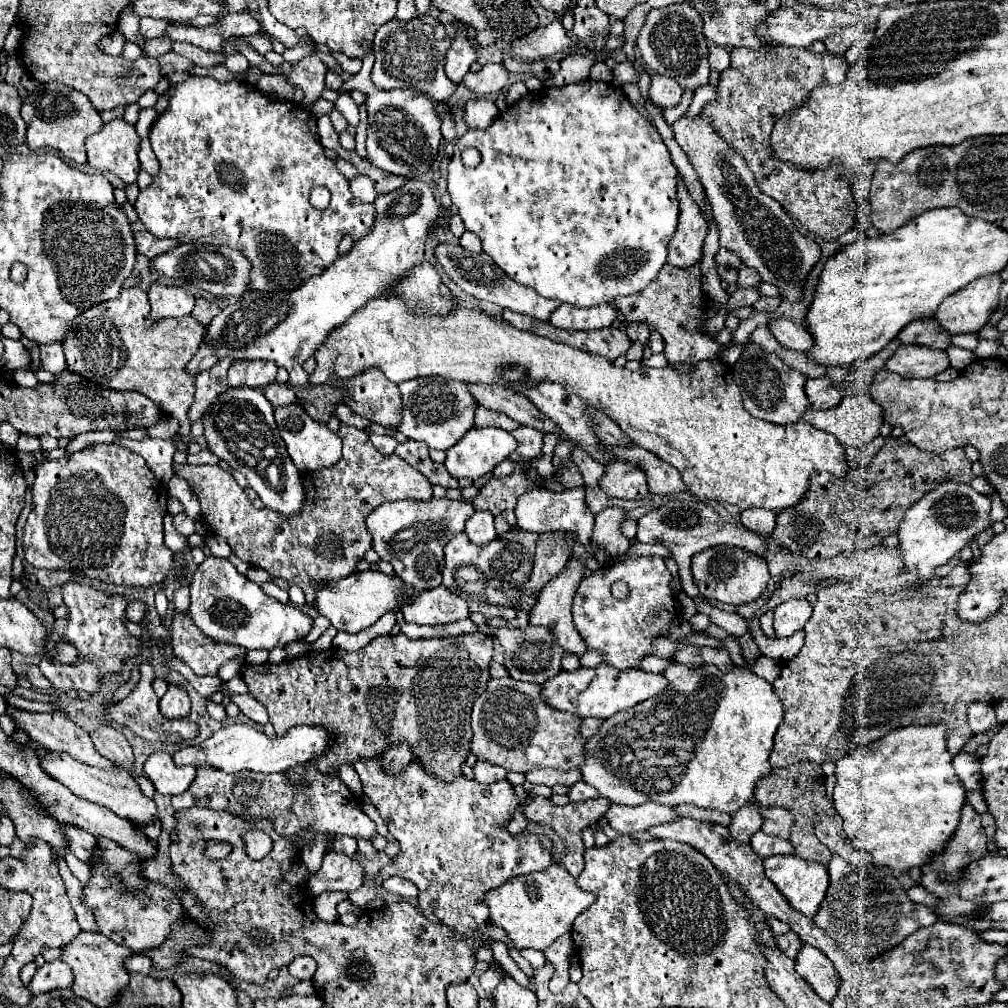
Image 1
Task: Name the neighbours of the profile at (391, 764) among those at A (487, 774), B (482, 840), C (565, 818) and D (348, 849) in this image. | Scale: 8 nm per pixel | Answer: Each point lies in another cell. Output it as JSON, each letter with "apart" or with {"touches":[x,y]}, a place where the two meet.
{"A":"apart","B":{"touches":[393,775]},"C":"apart","D":"apart"}

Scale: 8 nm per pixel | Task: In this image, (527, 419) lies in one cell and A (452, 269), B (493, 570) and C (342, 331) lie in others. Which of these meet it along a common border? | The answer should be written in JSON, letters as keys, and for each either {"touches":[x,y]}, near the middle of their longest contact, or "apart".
{"A":"apart","B":"apart","C":{"touches":[483,382]}}

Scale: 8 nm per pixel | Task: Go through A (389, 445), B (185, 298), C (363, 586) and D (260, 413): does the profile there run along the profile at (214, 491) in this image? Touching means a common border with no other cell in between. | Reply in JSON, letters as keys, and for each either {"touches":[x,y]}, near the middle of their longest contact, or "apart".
{"A":{"touches":[376,448]},"B":"apart","C":{"touches":[328,583]},"D":{"touches":[300,511]}}

